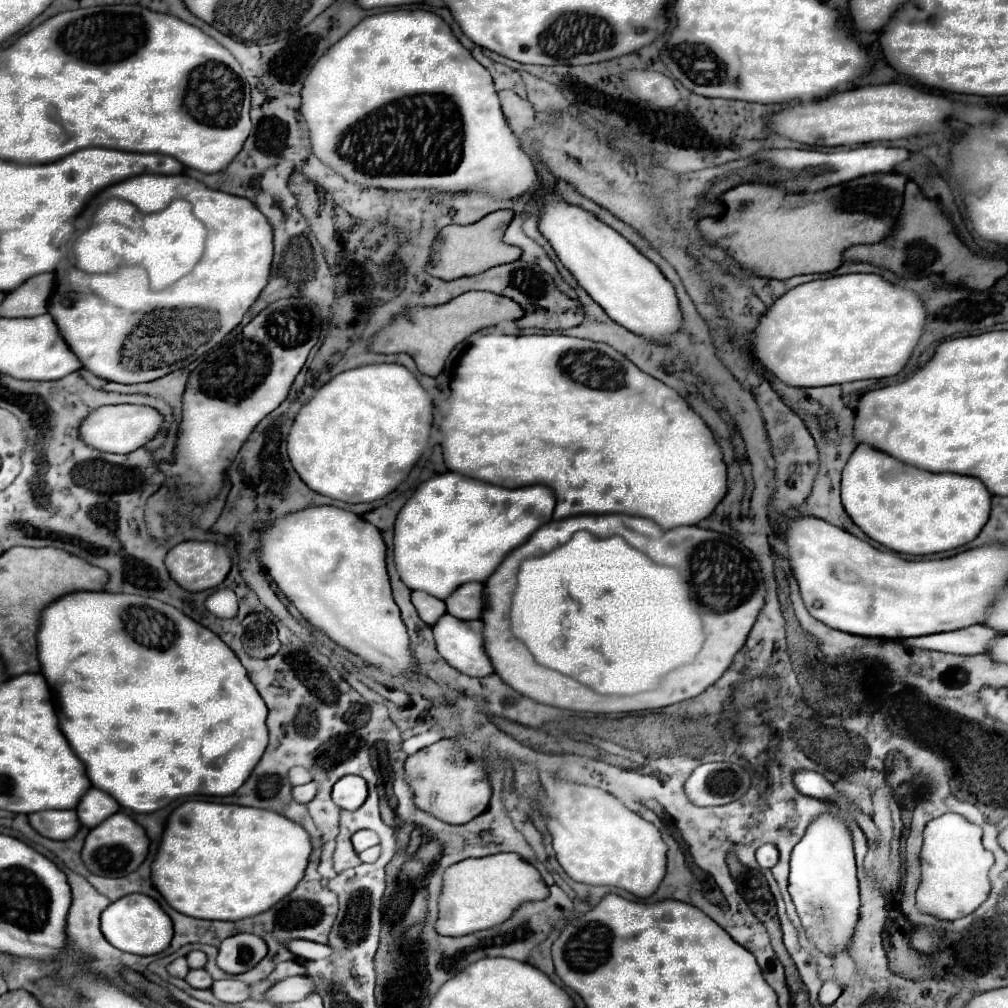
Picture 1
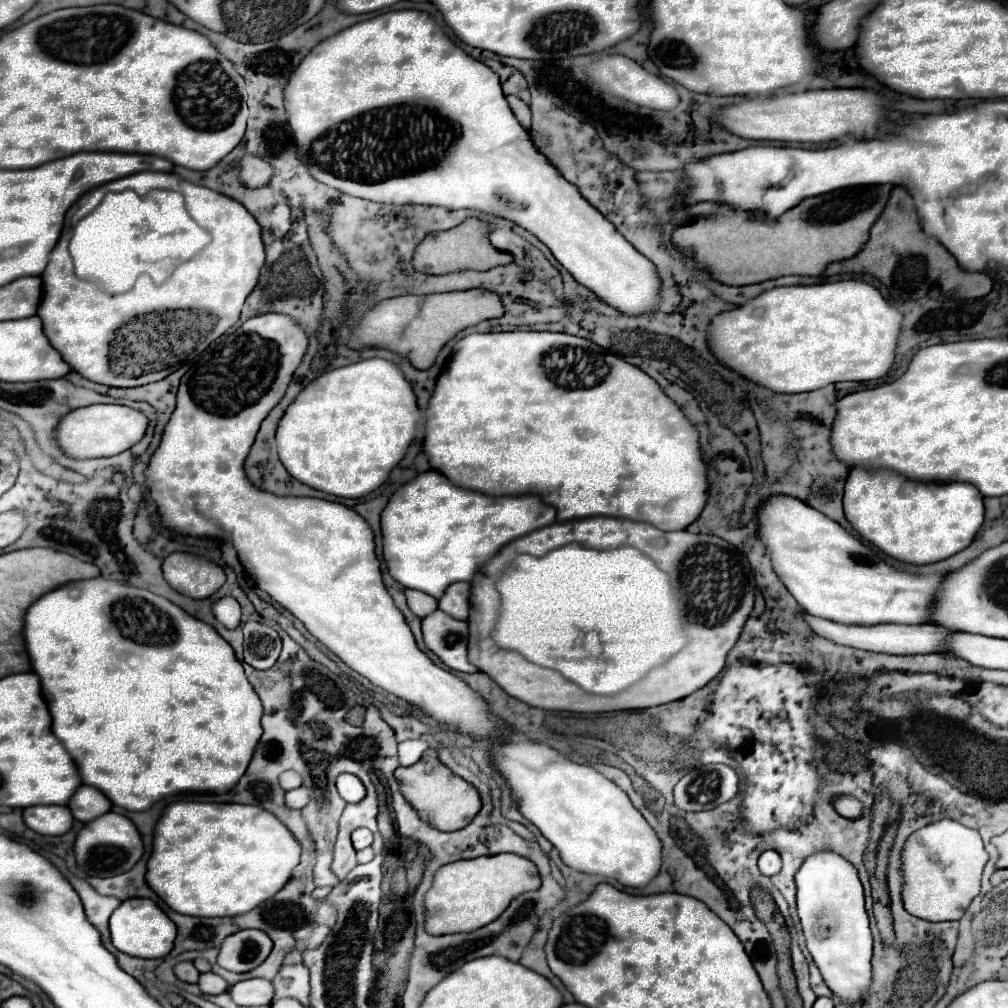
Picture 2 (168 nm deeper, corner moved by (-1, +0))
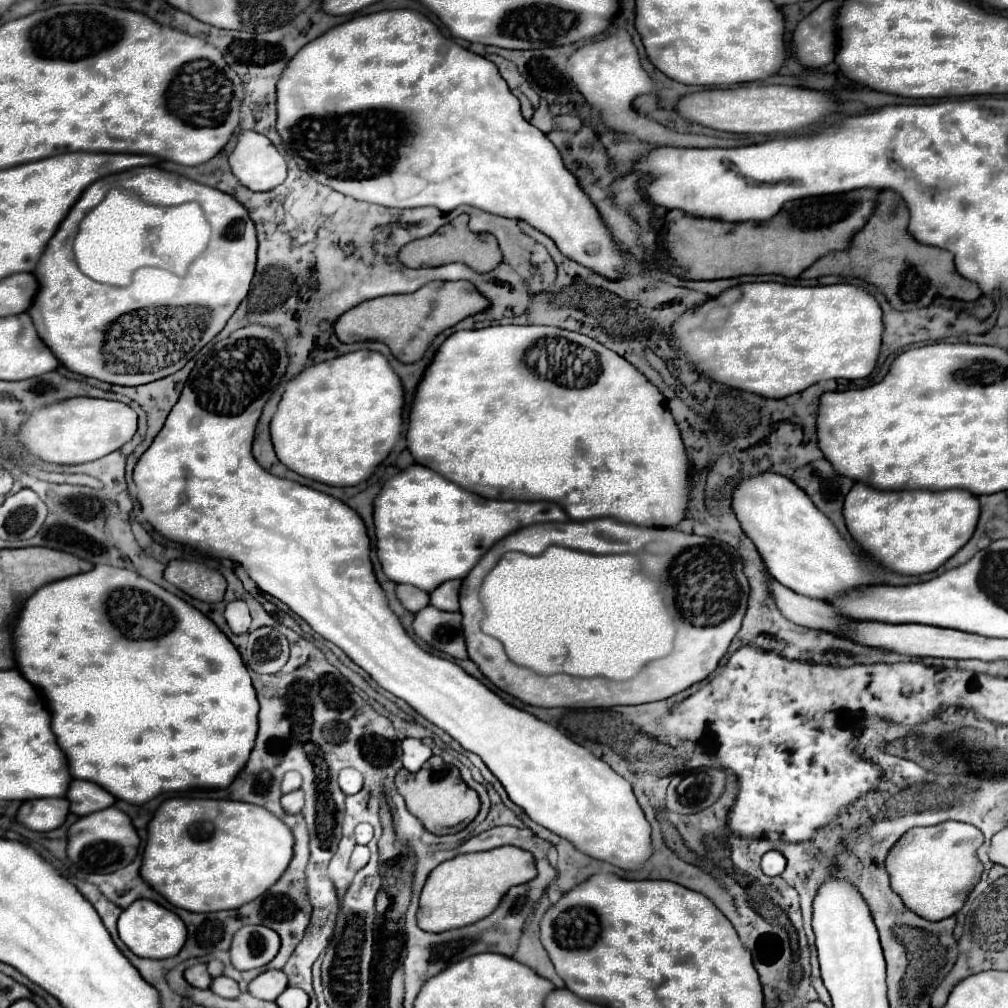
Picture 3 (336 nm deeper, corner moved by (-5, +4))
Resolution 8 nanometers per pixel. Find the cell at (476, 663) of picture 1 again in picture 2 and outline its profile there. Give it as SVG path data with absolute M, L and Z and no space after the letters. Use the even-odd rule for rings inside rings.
M442 610L432 612L422 620L426 646L452 670L478 672L468 662L468 622L454 620Z

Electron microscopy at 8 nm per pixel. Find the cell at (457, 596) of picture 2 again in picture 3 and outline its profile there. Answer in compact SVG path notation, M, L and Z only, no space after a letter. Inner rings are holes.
M448 580L446 584L440 584L434 592L430 592L430 604L446 612L458 612L460 610L458 592L460 592L460 580Z

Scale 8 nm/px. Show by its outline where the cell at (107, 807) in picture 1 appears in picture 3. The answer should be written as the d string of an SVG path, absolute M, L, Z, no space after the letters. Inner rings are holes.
M72 780L66 798L70 802L70 812L74 812L76 816L86 816L90 812L110 808L116 800L102 786L88 780Z

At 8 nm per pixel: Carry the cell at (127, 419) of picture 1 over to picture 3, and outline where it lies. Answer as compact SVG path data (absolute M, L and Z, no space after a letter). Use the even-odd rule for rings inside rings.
M68 398L32 412L18 428L24 450L50 464L84 464L124 446L136 432L136 412L122 402L98 398Z

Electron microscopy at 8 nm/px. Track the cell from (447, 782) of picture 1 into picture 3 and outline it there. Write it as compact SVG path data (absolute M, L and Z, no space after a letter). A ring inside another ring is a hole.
M432 756L416 774L398 770L394 778L398 794L404 798L406 808L414 814L428 832L437 835L455 834L466 828L480 810L478 794L464 784L456 766L446 764L440 756Z

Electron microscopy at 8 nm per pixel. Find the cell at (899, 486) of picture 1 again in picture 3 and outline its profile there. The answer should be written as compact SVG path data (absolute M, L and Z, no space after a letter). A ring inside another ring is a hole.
M858 482L850 490L850 496L846 496L842 514L854 542L858 542L858 546L864 552L868 552L874 560L878 560L882 568L902 574L902 576L920 576L920 574L934 572L936 568L940 568L970 540L978 522L980 504L970 492L964 492L964 490L880 492L876 488L868 488L866 484Z

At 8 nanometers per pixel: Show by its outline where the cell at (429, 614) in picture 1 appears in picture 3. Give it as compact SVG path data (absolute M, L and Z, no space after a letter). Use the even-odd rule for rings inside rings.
M398 584L394 592L396 592L396 598L400 600L400 604L410 612L418 612L430 604L430 596L410 584Z

